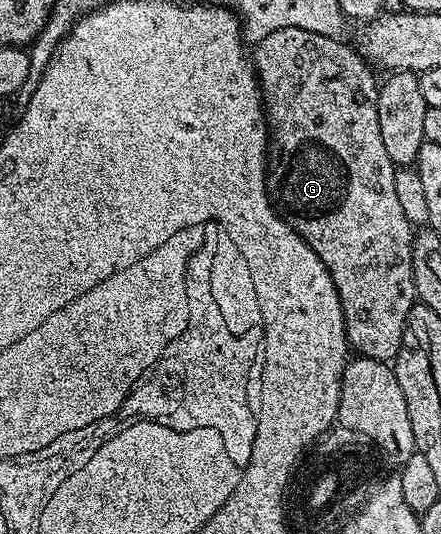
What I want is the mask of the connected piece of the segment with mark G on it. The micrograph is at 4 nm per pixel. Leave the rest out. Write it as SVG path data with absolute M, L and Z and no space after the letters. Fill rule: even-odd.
M278 29L266 37L262 37L260 43L255 44L251 52L250 62L256 72L256 80L260 83L260 93L264 100L266 123L270 128L270 154L268 157L268 194L285 221L318 253L322 265L330 273L334 281L334 289L338 291L338 297L342 303L344 314L344 328L348 338L348 346L357 356L365 359L373 359L379 363L391 364L396 355L402 349L402 333L406 325L406 317L410 309L415 307L416 286L414 285L414 273L412 272L412 237L414 228L410 221L406 221L406 213L402 213L402 205L398 202L398 193L394 190L397 168L392 166L390 156L386 154L386 148L382 146L382 133L378 129L378 86L377 72L369 65L368 61L357 51L355 46L343 43L343 38L335 35L323 35L322 33L310 33L310 29Z

